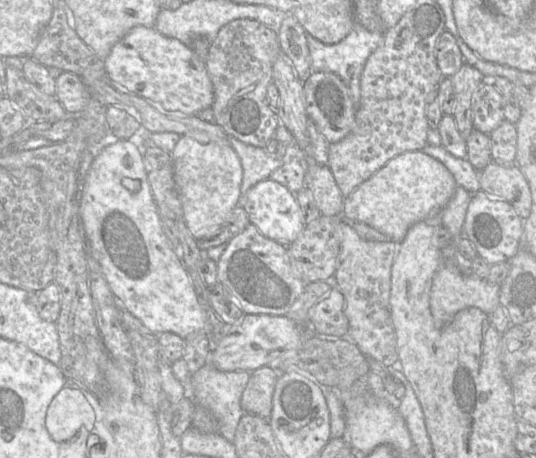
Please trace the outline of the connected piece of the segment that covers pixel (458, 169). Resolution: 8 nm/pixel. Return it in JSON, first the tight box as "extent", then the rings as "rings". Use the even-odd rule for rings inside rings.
{"extent":[422,144,480,194],"rings":[[[427,144],[422,152],[444,164],[458,186],[462,186],[471,194],[480,190],[479,173],[467,158],[461,159],[453,156],[442,145]]]}

